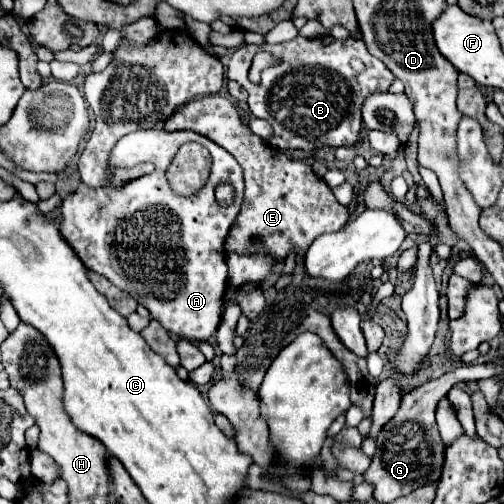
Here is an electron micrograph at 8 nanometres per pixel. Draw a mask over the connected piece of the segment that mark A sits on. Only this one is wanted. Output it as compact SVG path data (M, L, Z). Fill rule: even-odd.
M137 130L115 144L107 178L109 182L97 190L79 184L63 198L59 208L61 236L89 270L129 292L171 334L191 342L207 342L221 324L223 296L229 286L225 240L243 204L241 166L225 148L191 130ZM185 142L199 142L213 156L207 184L191 196L175 194L165 176L167 166ZM141 162L151 162L155 170L121 188L111 186L117 168L133 168ZM223 180L235 186L235 202L227 208L219 206L213 194L215 184Z

